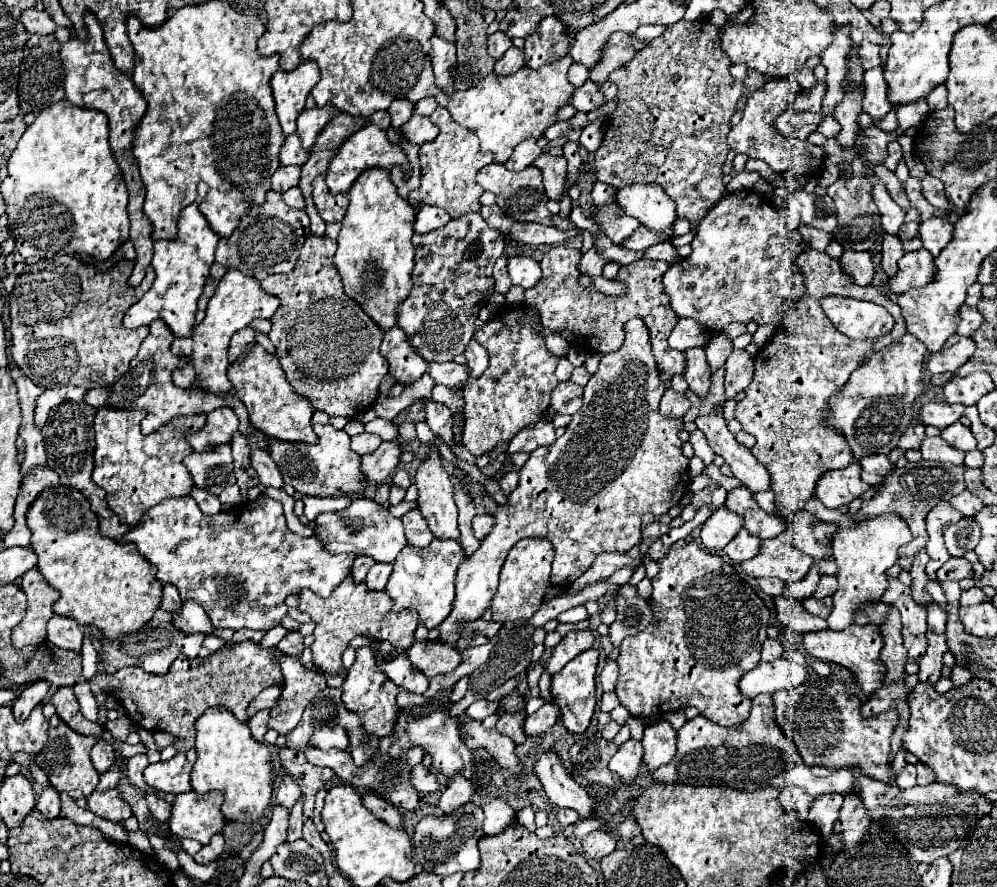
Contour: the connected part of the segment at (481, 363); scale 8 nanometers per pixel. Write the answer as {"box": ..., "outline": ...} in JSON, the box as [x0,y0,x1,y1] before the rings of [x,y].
{"box":[451,340,489,392],"outline":[[[471,340],[469,344],[467,344],[467,350],[465,350],[465,358],[467,358],[467,370],[471,370],[471,378],[467,378],[467,382],[463,382],[463,386],[453,386],[451,390],[453,392],[459,392],[459,390],[463,390],[471,380],[475,380],[475,378],[479,378],[479,374],[483,374],[483,370],[489,366],[489,356],[487,356],[487,350],[481,346],[481,344],[477,344],[475,340]]]}

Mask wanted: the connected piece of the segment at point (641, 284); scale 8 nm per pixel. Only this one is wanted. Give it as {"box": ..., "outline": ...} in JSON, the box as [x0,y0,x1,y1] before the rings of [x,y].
{"box":[525,246,685,376],"outline":[[[555,246],[543,256],[541,280],[533,288],[525,290],[525,304],[539,310],[541,324],[561,334],[571,346],[585,348],[589,352],[607,354],[622,346],[625,338],[623,324],[629,318],[639,316],[651,332],[651,346],[653,346],[653,354],[655,354],[655,362],[659,370],[665,372],[667,376],[681,374],[685,354],[669,348],[667,344],[667,338],[677,322],[677,314],[671,310],[669,298],[663,294],[663,286],[661,286],[661,276],[669,266],[663,260],[647,260],[647,258],[621,266],[617,280],[627,284],[627,294],[625,296],[601,296],[593,288],[585,290],[577,286],[579,260],[581,260],[581,252],[575,248],[567,248],[567,246]]]}

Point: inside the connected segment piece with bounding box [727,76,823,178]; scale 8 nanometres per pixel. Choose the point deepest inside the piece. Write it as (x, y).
(755, 135)

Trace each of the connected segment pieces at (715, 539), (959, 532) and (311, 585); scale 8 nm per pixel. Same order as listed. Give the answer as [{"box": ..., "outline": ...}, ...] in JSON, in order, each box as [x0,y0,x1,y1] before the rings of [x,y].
[{"box":[699,506,743,550],"outline":[[[721,506],[705,520],[699,536],[701,536],[701,542],[705,544],[705,548],[721,550],[729,544],[729,540],[739,532],[741,526],[743,526],[743,520],[739,518],[739,514]]]},{"box":[945,518,981,556],"outline":[[[965,518],[951,524],[945,530],[945,546],[951,556],[965,556],[965,552],[975,550],[975,546],[979,544],[979,538],[981,538],[981,532],[977,522],[967,522]]]},{"box":[119,496,355,630],"outline":[[[191,496],[169,498],[147,510],[143,524],[139,522],[133,526],[119,542],[137,544],[139,552],[157,568],[157,578],[163,584],[175,584],[183,602],[197,602],[215,628],[231,630],[269,630],[281,624],[281,618],[287,614],[285,598],[297,594],[301,588],[309,588],[317,596],[328,598],[333,588],[349,574],[355,558],[355,554],[329,554],[315,536],[303,538],[291,532],[285,524],[281,502],[267,496],[259,496],[257,500],[233,506],[229,512],[219,512],[215,516],[205,516]]]}]

